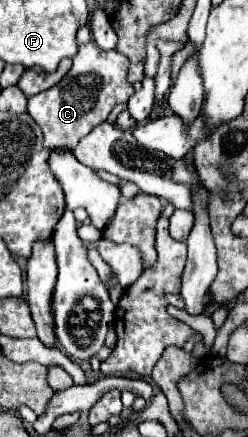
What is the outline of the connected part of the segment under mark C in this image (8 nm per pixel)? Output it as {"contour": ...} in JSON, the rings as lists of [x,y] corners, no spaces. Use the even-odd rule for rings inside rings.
{"contour":[[[94,41],[80,45],[74,65],[64,79],[42,95],[38,93],[28,99],[28,113],[40,125],[46,149],[68,149],[70,145],[76,145],[90,129],[106,121],[116,103],[126,103],[130,99],[134,87],[126,81],[128,65],[128,57],[118,51],[104,51]]]}

